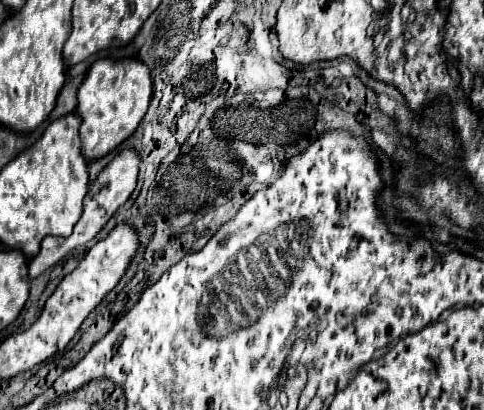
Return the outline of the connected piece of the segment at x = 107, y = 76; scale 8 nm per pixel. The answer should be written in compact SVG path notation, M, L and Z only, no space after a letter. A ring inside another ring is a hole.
M102 58L90 66L82 88L78 90L78 114L82 118L80 138L82 154L88 160L96 160L112 152L120 142L124 142L144 118L152 98L152 78L150 68L138 58L110 60Z

